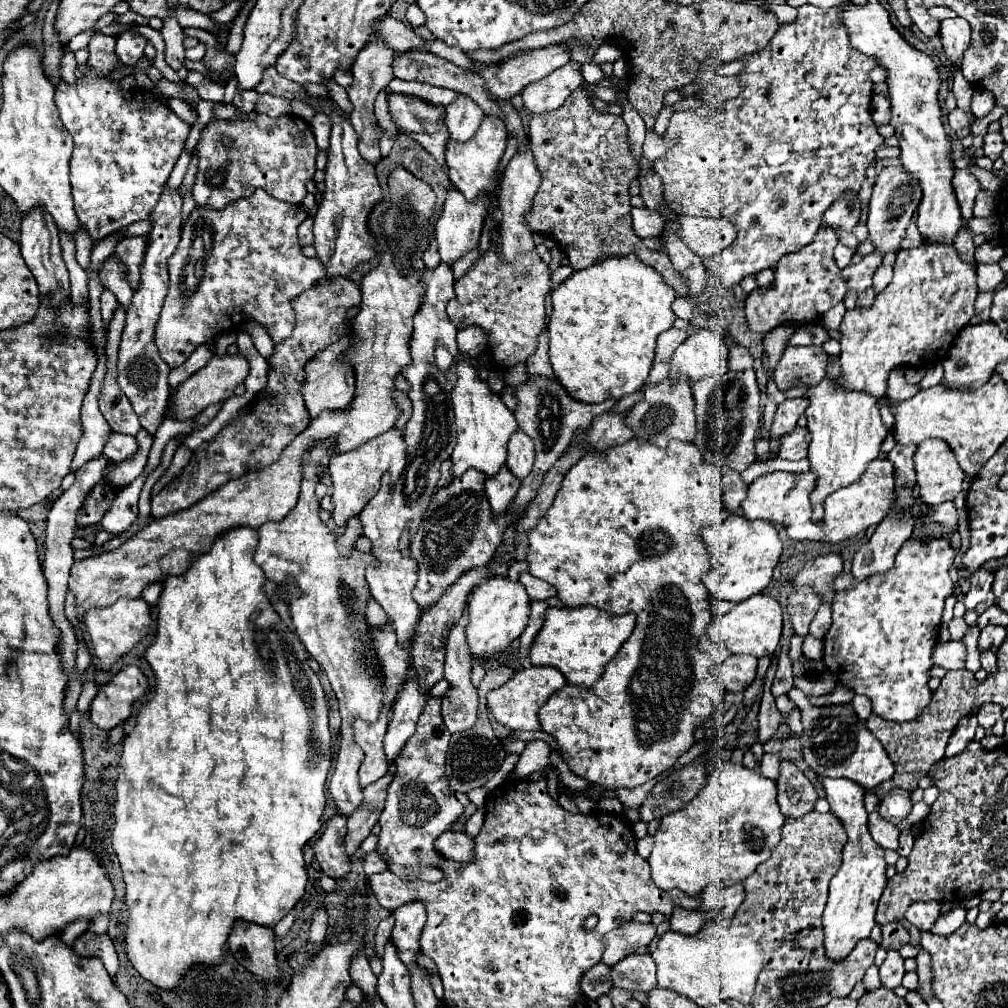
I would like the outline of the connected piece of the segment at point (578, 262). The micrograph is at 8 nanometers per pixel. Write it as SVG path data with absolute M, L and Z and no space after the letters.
M580 87L578 91L570 93L570 97L564 101L562 107L548 113L538 113L530 119L528 139L532 145L534 161L542 177L542 183L534 197L534 207L526 217L528 225L534 233L554 239L556 245L568 255L570 265L576 271L592 267L594 263L606 257L626 257L634 253L638 259L642 259L642 263L654 267L662 275L662 279L676 291L678 297L686 297L688 295L686 279L672 267L666 251L650 251L644 245L644 241L636 237L630 225L632 205L628 185L632 183L632 179L636 179L638 173L636 173L636 161L628 147L628 129L622 117L596 111L592 105L592 97L594 93L590 89Z

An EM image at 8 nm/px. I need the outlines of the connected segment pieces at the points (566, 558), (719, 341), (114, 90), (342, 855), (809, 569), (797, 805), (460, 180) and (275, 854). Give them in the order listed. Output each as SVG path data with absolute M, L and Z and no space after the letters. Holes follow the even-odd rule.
M632 439L624 445L614 445L610 449L606 449L606 453L598 453L598 451L590 451L586 453L564 477L562 487L558 491L558 495L554 497L552 507L544 513L544 517L538 521L538 525L534 529L528 531L528 553L526 553L526 563L528 563L528 571L550 583L558 597L562 599L562 603L566 607L578 607L578 605L594 605L602 611L608 611L612 615L626 615L626 613L634 613L636 615L636 627L632 631L632 635L622 643L620 651L614 655L614 659L606 665L606 671L600 679L600 683L596 683L592 687L594 695L600 699L568 699L568 685L562 691L556 691L548 697L548 701L540 707L538 711L538 721L540 721L540 729L546 731L548 735L554 737L554 741L558 743L558 753L560 757L568 763L568 769L578 775L584 777L590 787L588 791L594 791L596 795L602 795L604 791L614 791L614 789L634 789L654 777L658 777L662 771L670 769L680 755L684 755L692 745L694 745L694 729L698 725L702 725L714 711L724 707L724 685L722 681L718 681L718 677L714 675L714 661L712 655L708 653L708 637L706 637L706 629L712 621L712 611L710 611L710 593L706 593L706 587L702 585L702 575L706 571L710 571L710 555L706 553L704 541L700 537L700 529L702 527L710 527L710 525L720 525L726 519L726 505L724 505L724 493L720 489L720 469L718 465L710 465L704 461L702 453L698 451L698 447L694 443L686 443L686 441L672 441L666 449L658 449L648 441L638 441Z
M698 329L692 333L672 355L670 379L676 381L680 375L686 375L690 381L698 381L710 375L724 375L728 371L728 347L724 343L722 329Z
M106 13L92 27L94 35L88 41L90 55L86 61L90 71L76 79L74 85L62 81L56 87L54 95L56 107L60 111L60 121L74 137L74 153L70 159L70 187L74 197L74 209L82 227L94 241L104 239L136 221L144 221L150 217L154 205L158 203L162 187L166 185L172 167L176 165L190 133L190 123L176 117L176 113L172 113L172 109L164 101L160 101L158 95L154 95L154 91L142 87L126 91L120 87L118 81L110 79L110 73L120 63L120 59L114 53L116 37L106 37L100 33L100 29L110 25L117 17L114 13Z
M336 815L332 821L328 821L322 837L314 845L322 871L336 881L350 873L350 855L344 849L344 837L346 819L342 815Z
M828 553L822 557L816 557L804 565L804 569L794 579L794 589L800 589L804 585L814 587L820 597L828 603L834 599L832 581L836 575L842 573L842 557L840 553Z
M782 761L778 785L778 805L786 817L802 817L814 809L816 789L806 775L790 761Z
M488 115L482 119L478 131L474 133L472 139L460 143L460 141L454 141L454 139L448 139L446 141L446 169L448 169L448 177L452 181L452 185L456 189L460 189L460 193L468 199L474 199L478 197L478 193L488 193L496 187L496 167L498 167L498 161L506 149L506 139L508 139L508 133L506 133L506 127L502 125L502 119L500 117L494 117L494 115Z
M238 527L226 531L226 535L214 541L214 547L196 557L192 569L182 577L168 577L162 587L158 609L158 633L156 641L146 649L146 661L154 669L156 689L150 693L148 701L142 705L136 717L136 727L130 729L122 745L120 763L116 767L116 805L114 805L114 829L112 829L112 847L120 861L122 877L126 883L126 955L132 967L154 987L164 991L176 991L186 971L194 965L220 965L224 951L228 949L228 937L238 919L248 923L258 923L272 927L286 913L290 913L296 903L304 897L304 887L308 883L306 863L304 863L304 845L318 833L322 827L320 819L326 807L326 777L330 769L330 729L328 729L328 705L324 699L322 685L316 673L308 667L308 659L300 639L282 625L278 613L268 603L266 593L262 591L264 573L254 563L254 551L258 545L258 531L248 527ZM260 611L256 619L252 613Z

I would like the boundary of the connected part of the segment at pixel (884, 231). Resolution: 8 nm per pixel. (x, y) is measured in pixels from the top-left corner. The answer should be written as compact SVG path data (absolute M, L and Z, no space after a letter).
M884 167L880 171L874 183L874 193L872 193L870 211L868 211L870 239L874 241L876 249L882 249L884 255L900 249L900 241L906 235L906 225L916 213L920 199L922 199L922 187L914 177L910 177L910 173L904 167Z

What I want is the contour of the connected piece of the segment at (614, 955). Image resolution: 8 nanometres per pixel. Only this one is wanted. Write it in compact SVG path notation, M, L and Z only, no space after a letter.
M628 921L626 925L622 925L622 929L614 929L606 935L606 949L602 961L608 967L612 967L626 955L634 953L638 947L650 945L654 935L656 935L656 927L652 923Z

